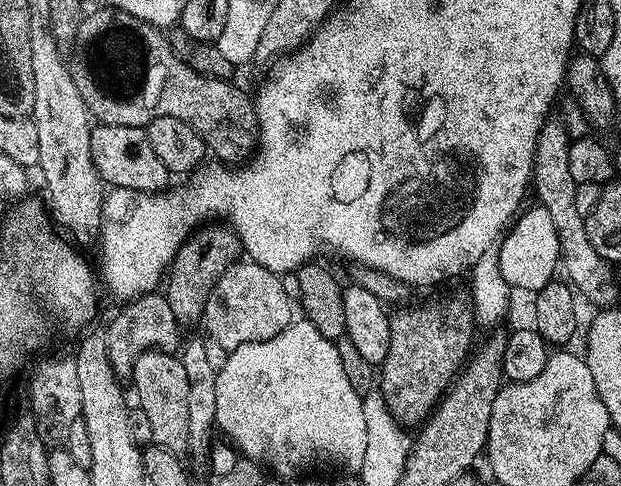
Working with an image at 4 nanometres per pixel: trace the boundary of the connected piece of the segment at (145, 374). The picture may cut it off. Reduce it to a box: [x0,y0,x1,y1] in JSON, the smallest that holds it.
[131,351,189,456]

